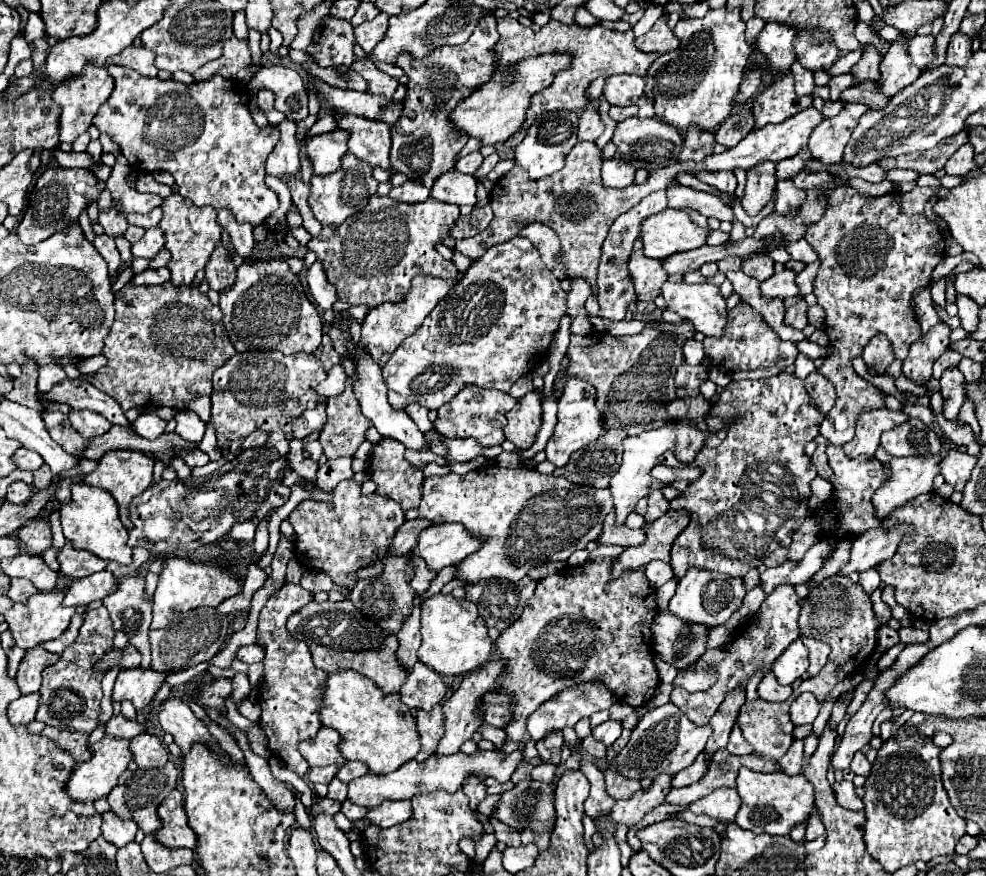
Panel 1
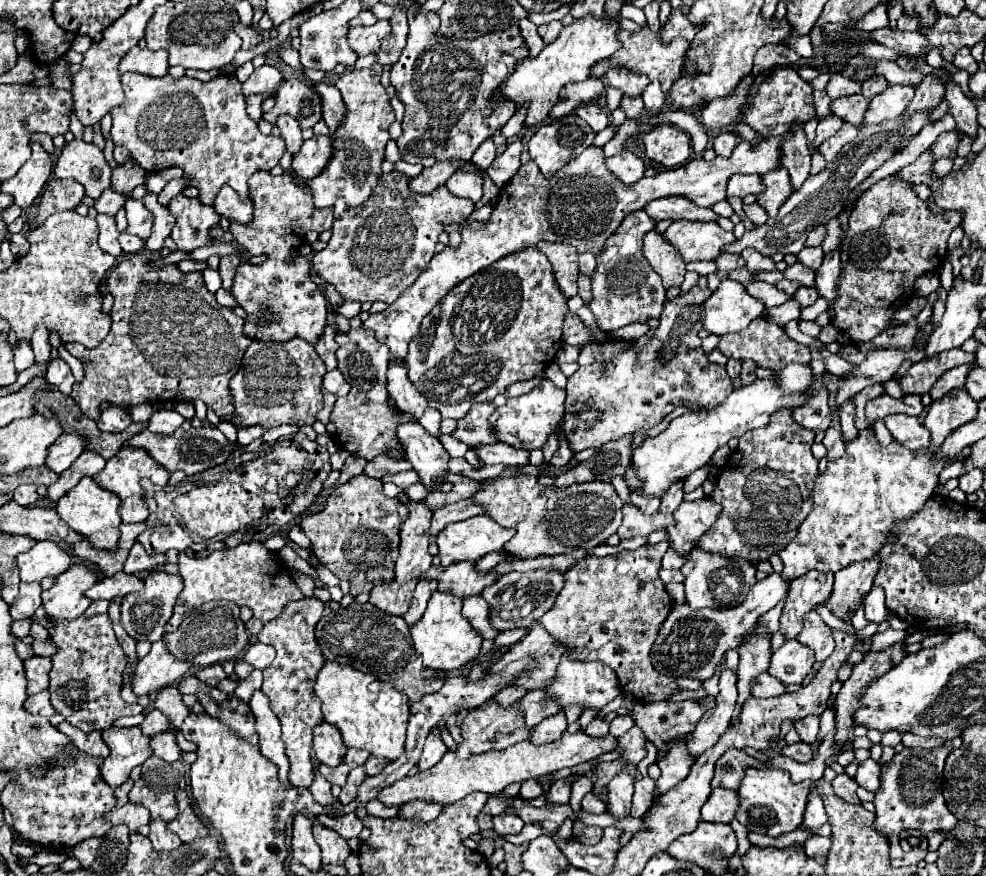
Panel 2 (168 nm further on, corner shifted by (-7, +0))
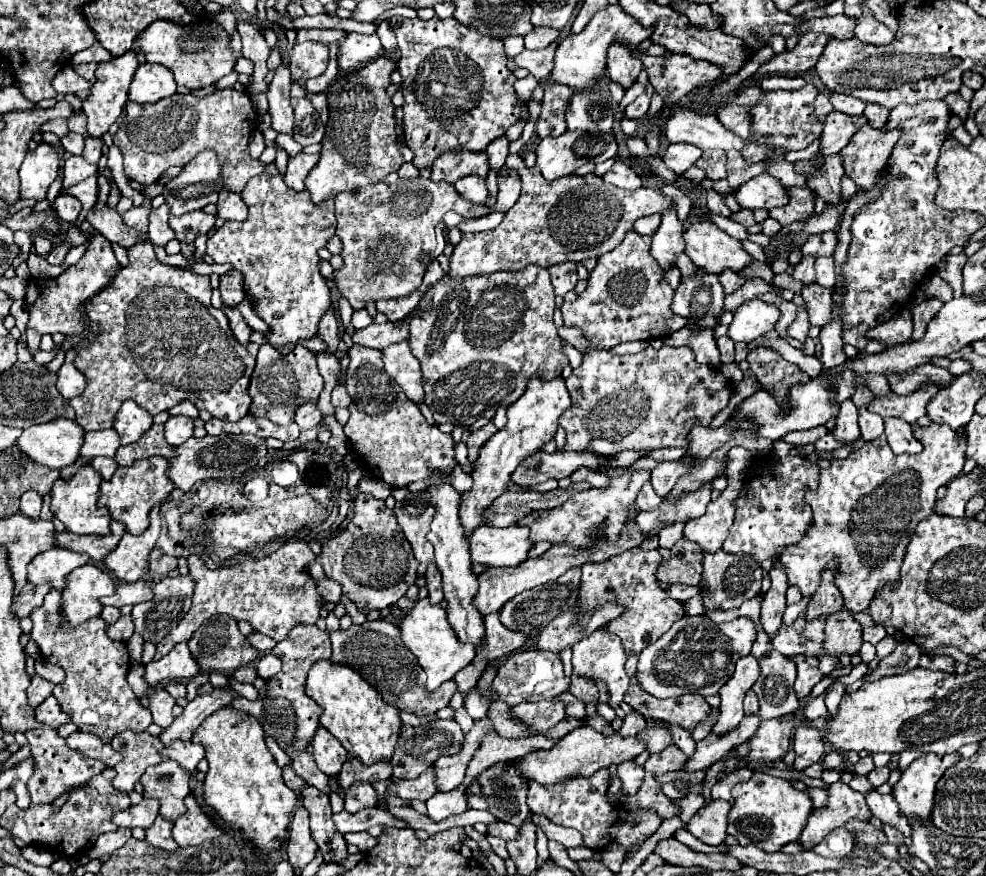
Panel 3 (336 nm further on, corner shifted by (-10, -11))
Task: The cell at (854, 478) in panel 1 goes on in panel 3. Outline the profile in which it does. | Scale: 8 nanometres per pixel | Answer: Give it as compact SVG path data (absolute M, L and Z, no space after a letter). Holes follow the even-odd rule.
M932 423L928 427L916 427L914 437L922 443L922 453L918 455L895 456L888 447L886 436L882 435L874 441L864 443L860 449L854 449L846 459L830 459L830 467L820 471L818 487L806 489L804 501L808 501L808 505L812 507L812 523L806 535L798 543L788 545L780 555L780 561L786 567L788 583L798 585L804 597L816 591L820 583L820 573L830 559L840 559L840 573L836 577L836 585L840 587L844 605L850 611L866 611L878 589L886 585L896 585L900 581L900 563L916 531L916 525L932 515L932 503L936 501L938 487L958 477L966 459L966 437L958 439L958 433L950 427L938 423Z

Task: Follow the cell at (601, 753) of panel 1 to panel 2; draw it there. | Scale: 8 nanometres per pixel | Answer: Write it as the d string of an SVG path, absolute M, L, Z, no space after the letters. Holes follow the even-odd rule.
M595 718L595 720L585 728L585 734L589 734L589 736L597 736L597 738L603 738L603 736L609 734L609 724L607 724L605 720L601 720L601 718Z

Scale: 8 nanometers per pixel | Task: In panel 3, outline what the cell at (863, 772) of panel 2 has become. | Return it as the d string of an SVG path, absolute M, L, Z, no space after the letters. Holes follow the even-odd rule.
M870 791L870 793L866 793L866 803L874 817L878 817L882 823L898 829L904 837L910 837L908 819L904 813L900 813L898 803L892 799L892 795L880 795L878 791Z

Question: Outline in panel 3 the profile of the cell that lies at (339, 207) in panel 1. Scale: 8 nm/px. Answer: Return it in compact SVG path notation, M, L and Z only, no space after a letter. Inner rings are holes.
M380 55L356 71L340 73L328 87L326 97L330 117L326 123L326 135L322 139L320 159L306 177L306 189L314 203L322 203L342 191L356 191L360 185L378 183L384 175L400 169L404 163L396 145L394 105L386 93L392 71L394 63L390 57Z

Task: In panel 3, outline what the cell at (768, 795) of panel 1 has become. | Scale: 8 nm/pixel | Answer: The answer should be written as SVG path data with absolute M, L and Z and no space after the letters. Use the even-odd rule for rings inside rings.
M758 771L750 781L734 785L732 797L734 803L728 813L728 835L736 837L740 845L756 845L768 853L780 851L786 843L796 841L812 811L812 799L806 791L798 791L790 781Z

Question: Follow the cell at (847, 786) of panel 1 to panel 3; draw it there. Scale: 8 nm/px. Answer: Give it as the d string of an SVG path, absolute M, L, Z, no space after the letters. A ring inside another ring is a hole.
M842 781L832 783L828 789L828 801L822 809L812 809L808 825L804 827L798 843L804 851L818 845L830 831L844 827L850 819L870 821L870 811L862 793L850 789Z

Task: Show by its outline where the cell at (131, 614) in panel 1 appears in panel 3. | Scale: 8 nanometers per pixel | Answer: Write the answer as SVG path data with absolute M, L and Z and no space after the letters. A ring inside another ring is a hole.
M178 575L178 577L162 577L154 585L154 599L150 603L138 603L132 611L136 633L144 637L144 641L162 641L178 623L184 619L192 605L192 593L194 593L194 579L190 575Z

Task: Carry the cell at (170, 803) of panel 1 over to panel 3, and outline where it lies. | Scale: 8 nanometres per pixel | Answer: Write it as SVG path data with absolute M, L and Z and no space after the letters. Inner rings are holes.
M192 795L186 797L186 813L176 819L172 833L174 833L174 841L180 847L200 845L208 839L216 839L222 835L220 827L212 823L212 819L202 811L202 807Z

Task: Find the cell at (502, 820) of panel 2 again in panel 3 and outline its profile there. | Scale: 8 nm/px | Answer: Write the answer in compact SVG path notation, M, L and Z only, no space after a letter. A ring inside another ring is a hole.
M496 821L496 823L490 823L488 825L488 835L494 835L494 837L500 837L500 839L504 839L504 841L510 841L510 839L514 839L516 837L516 831L518 831L518 827L514 827L514 825L510 825L510 823L502 823L502 821Z

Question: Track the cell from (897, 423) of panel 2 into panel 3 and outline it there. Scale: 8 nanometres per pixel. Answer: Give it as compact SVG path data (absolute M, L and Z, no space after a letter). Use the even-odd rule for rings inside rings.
M886 417L884 419L886 425L886 437L888 437L888 445L892 447L892 451L896 455L908 453L908 455L916 455L922 451L922 445L914 439L912 435L912 427L904 421L904 419L896 419L896 417Z

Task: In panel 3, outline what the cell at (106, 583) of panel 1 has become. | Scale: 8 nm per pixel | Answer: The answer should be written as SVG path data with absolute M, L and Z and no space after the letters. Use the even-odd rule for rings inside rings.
M136 581L136 583L120 583L116 593L110 597L100 599L102 605L112 605L112 607L124 607L124 605L138 605L144 601L152 601L154 593L146 581Z

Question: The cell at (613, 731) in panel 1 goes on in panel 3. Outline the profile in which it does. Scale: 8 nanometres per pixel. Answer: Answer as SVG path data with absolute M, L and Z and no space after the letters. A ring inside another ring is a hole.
M634 711L634 713L628 713L624 717L624 725L620 729L620 735L632 737L632 735L638 735L640 731L644 731L644 727L646 727L646 717Z

